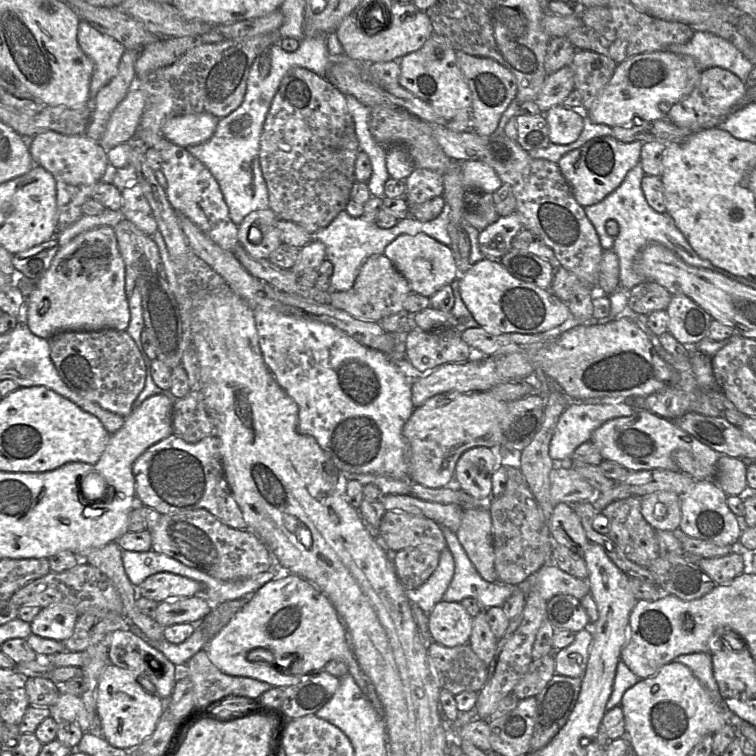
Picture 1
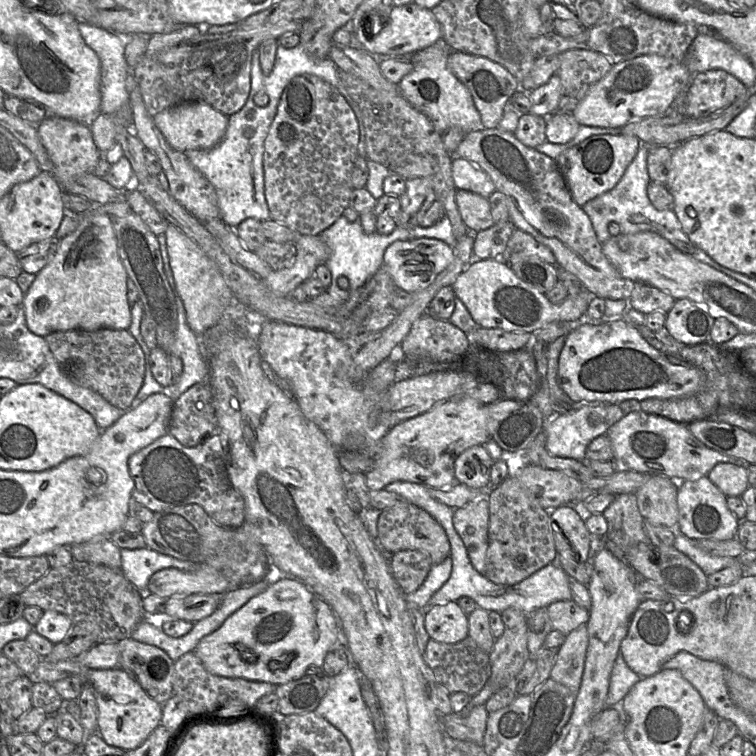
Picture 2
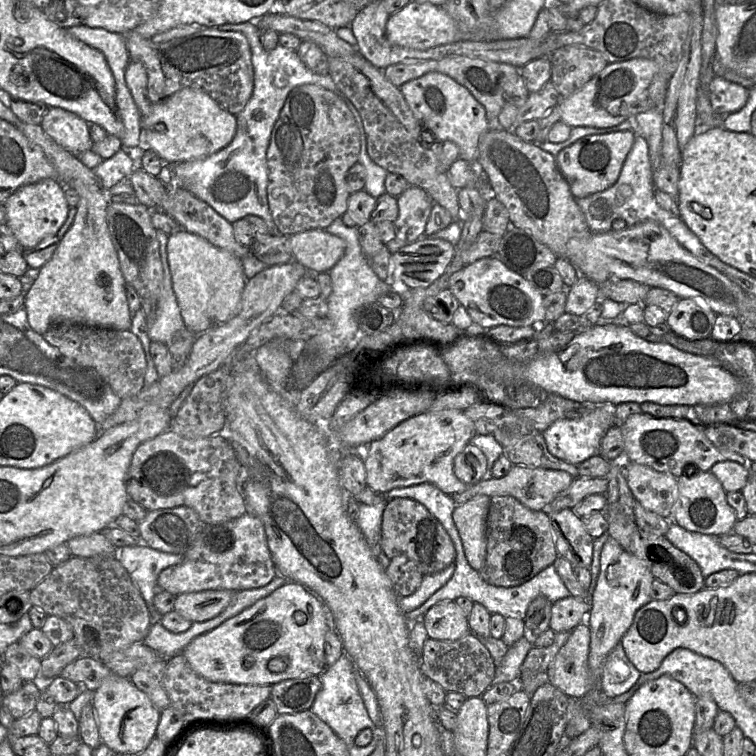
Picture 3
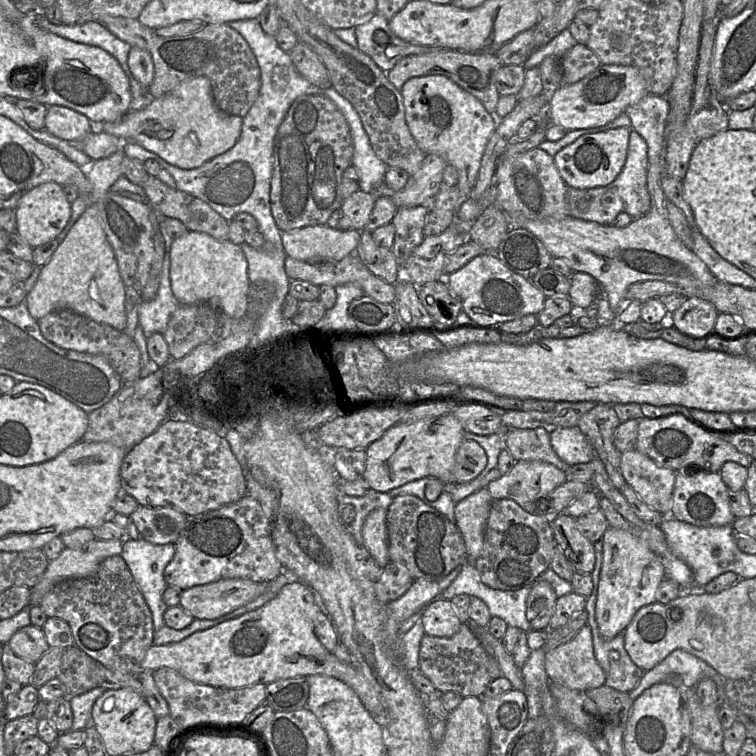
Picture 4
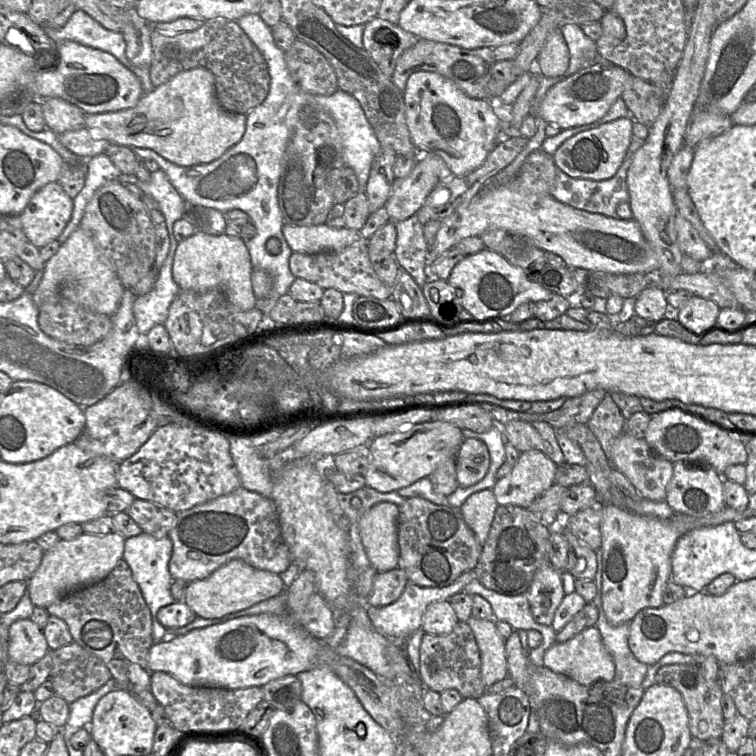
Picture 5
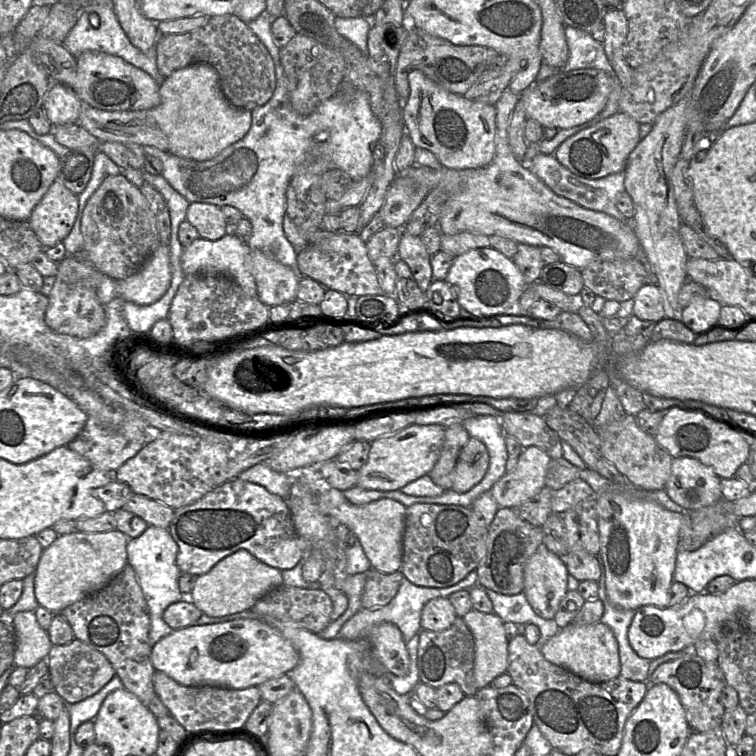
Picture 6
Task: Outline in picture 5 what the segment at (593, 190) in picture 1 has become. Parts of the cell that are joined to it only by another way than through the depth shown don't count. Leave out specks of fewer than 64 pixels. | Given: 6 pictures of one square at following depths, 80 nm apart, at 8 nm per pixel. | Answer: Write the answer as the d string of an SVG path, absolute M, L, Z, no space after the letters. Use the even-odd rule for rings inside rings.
M632 117L618 118L598 128L580 132L564 141L553 159L557 168L572 178L602 181L612 178L622 165L633 136Z

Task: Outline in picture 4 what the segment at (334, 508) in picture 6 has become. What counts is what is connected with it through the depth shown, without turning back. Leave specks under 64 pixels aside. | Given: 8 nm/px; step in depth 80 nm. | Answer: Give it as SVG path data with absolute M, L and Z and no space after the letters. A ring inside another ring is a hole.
M374 509L366 517L362 529L364 548L382 567L386 567L390 563L390 537L386 515L387 509Z

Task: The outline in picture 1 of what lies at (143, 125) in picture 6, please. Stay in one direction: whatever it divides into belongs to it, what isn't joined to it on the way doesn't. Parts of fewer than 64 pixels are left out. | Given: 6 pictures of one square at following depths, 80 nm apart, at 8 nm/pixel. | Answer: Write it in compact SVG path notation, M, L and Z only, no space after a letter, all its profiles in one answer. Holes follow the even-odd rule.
M210 113L174 116L163 124L161 133L173 144L186 148L208 141L215 132L218 120Z

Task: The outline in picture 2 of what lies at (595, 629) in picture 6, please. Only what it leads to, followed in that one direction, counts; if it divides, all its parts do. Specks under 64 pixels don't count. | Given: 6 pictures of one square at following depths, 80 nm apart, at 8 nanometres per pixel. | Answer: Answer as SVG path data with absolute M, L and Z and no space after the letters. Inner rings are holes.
M581 625L566 635L564 643L556 650L556 659L550 679L578 693L588 648L587 625Z

